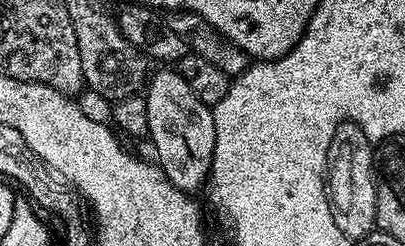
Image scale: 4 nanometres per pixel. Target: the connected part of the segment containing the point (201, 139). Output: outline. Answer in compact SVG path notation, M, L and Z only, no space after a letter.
M166 66L149 77L144 88L146 105L148 106L148 137L149 143L154 143L156 163L162 169L163 174L172 181L182 192L191 194L197 193L197 188L207 183L214 157L214 147L216 146L216 126L214 125L214 114L211 105L200 102L196 94L192 94L192 86L184 82L184 78L173 67Z

